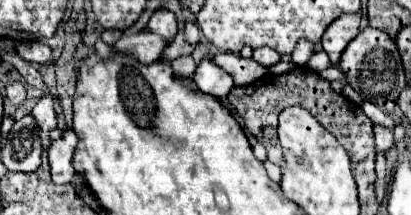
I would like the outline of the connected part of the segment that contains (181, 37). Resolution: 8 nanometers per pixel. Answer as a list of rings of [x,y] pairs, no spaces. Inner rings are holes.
[[[180,31],[176,37],[174,37],[174,41],[172,41],[172,45],[164,51],[164,59],[168,59],[168,61],[174,61],[176,57],[180,57],[180,55],[192,55],[192,51],[194,51],[194,45],[190,45],[188,41],[186,41],[186,35],[184,35],[184,31]]]

